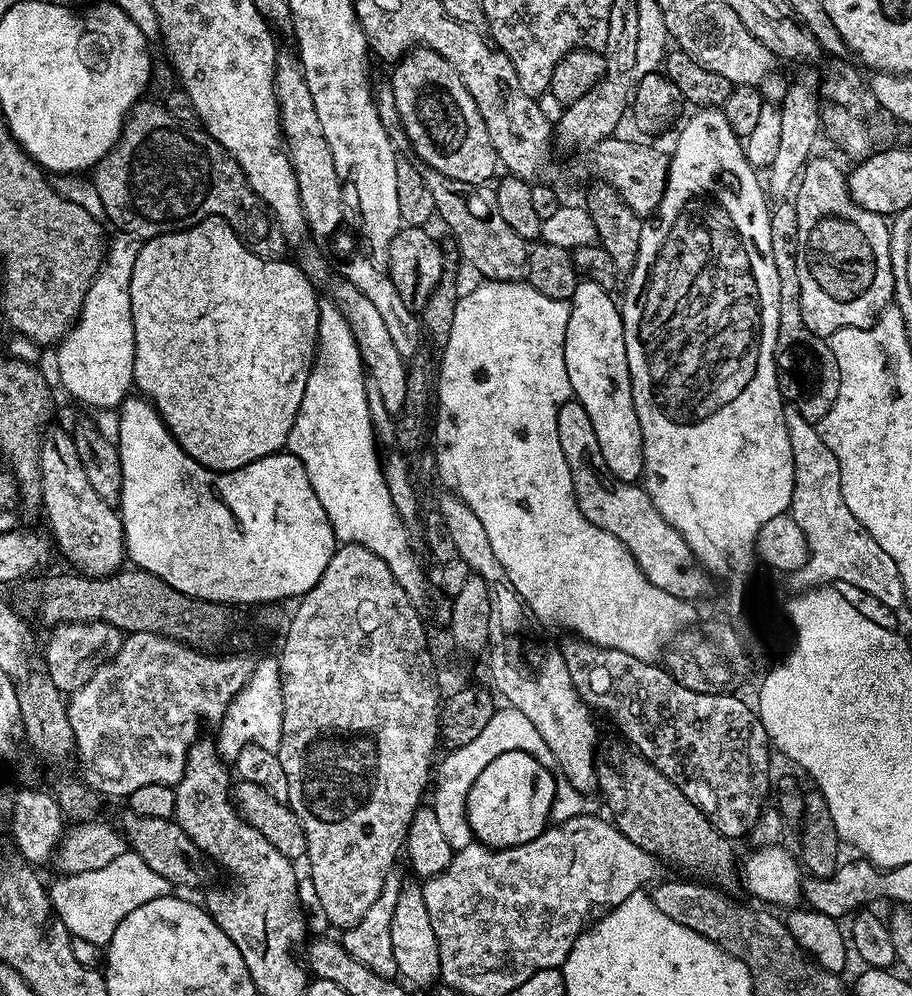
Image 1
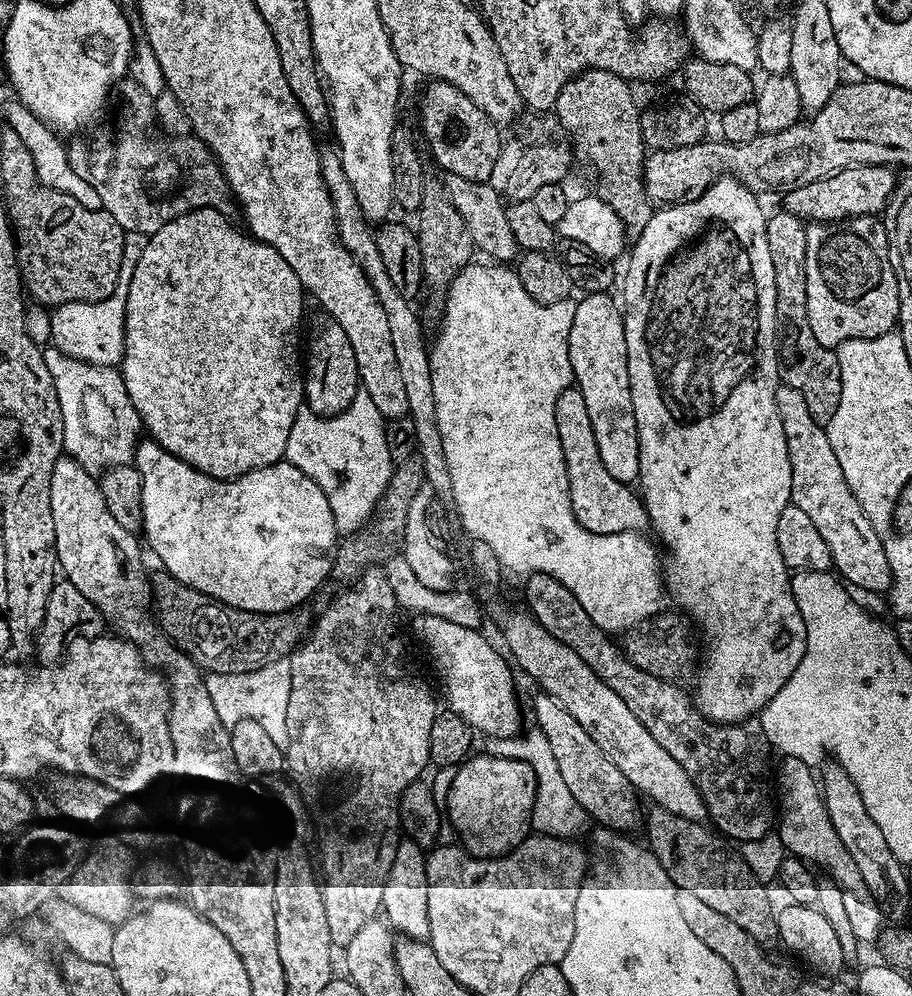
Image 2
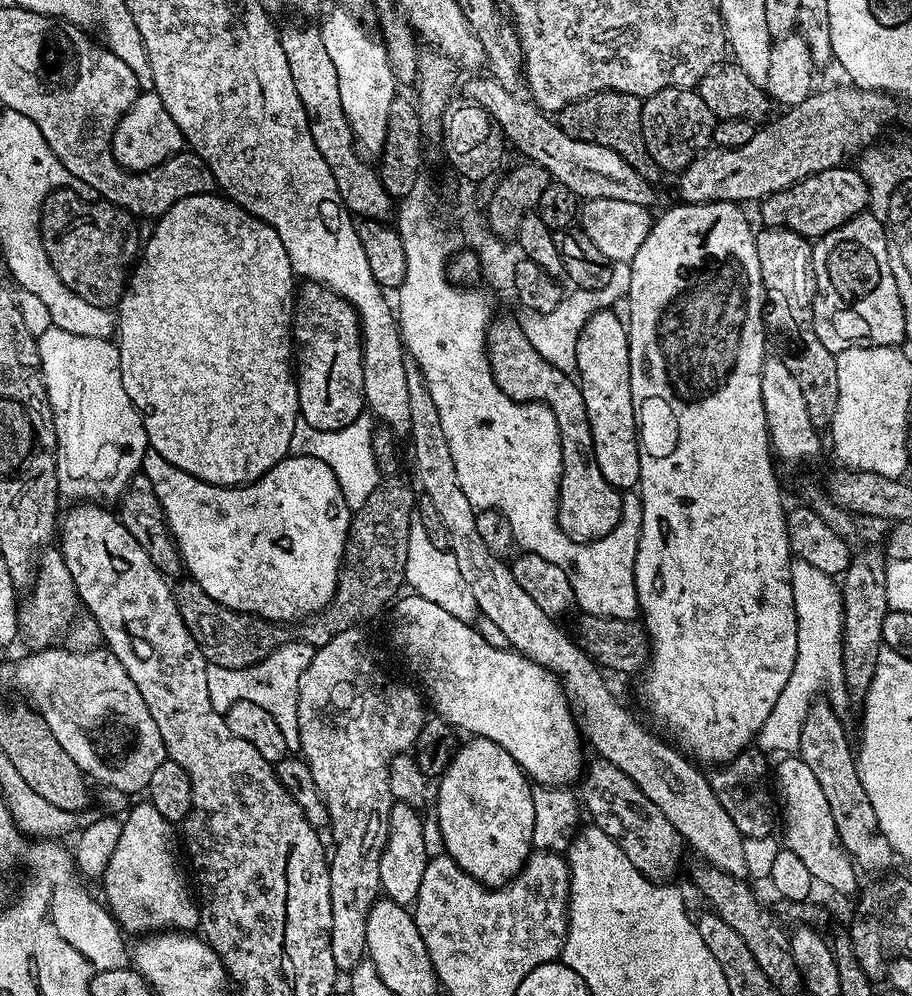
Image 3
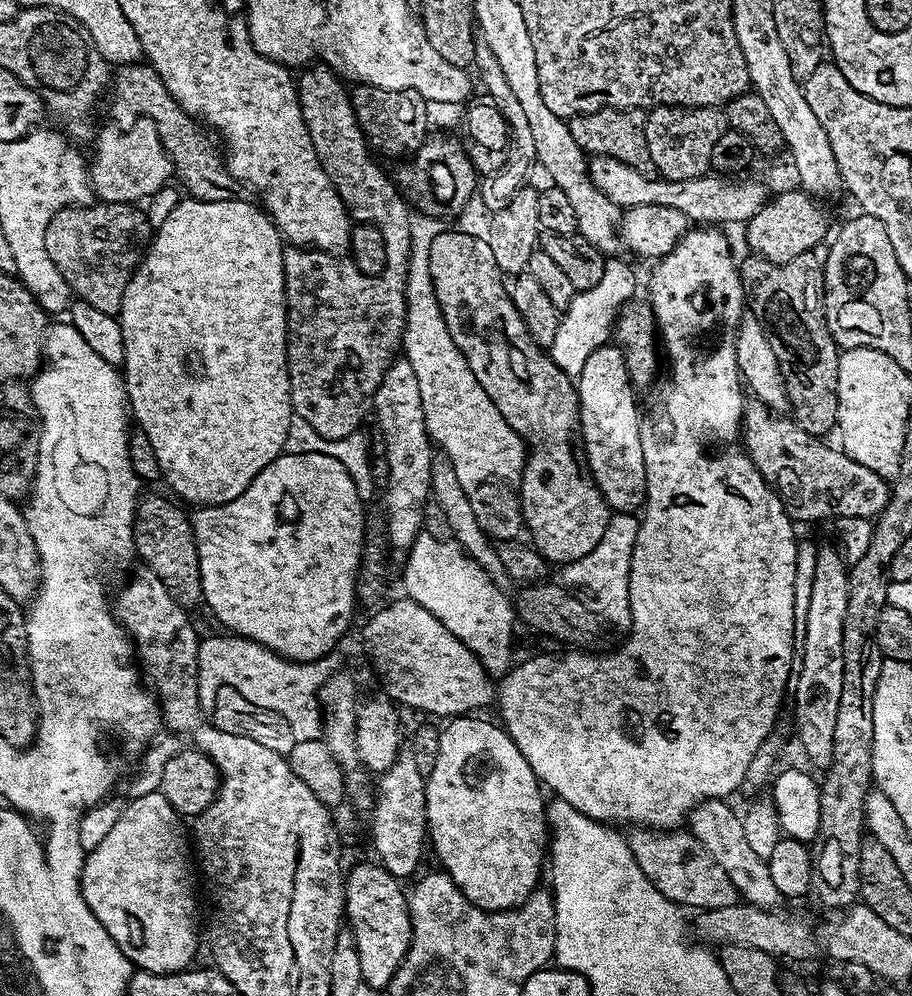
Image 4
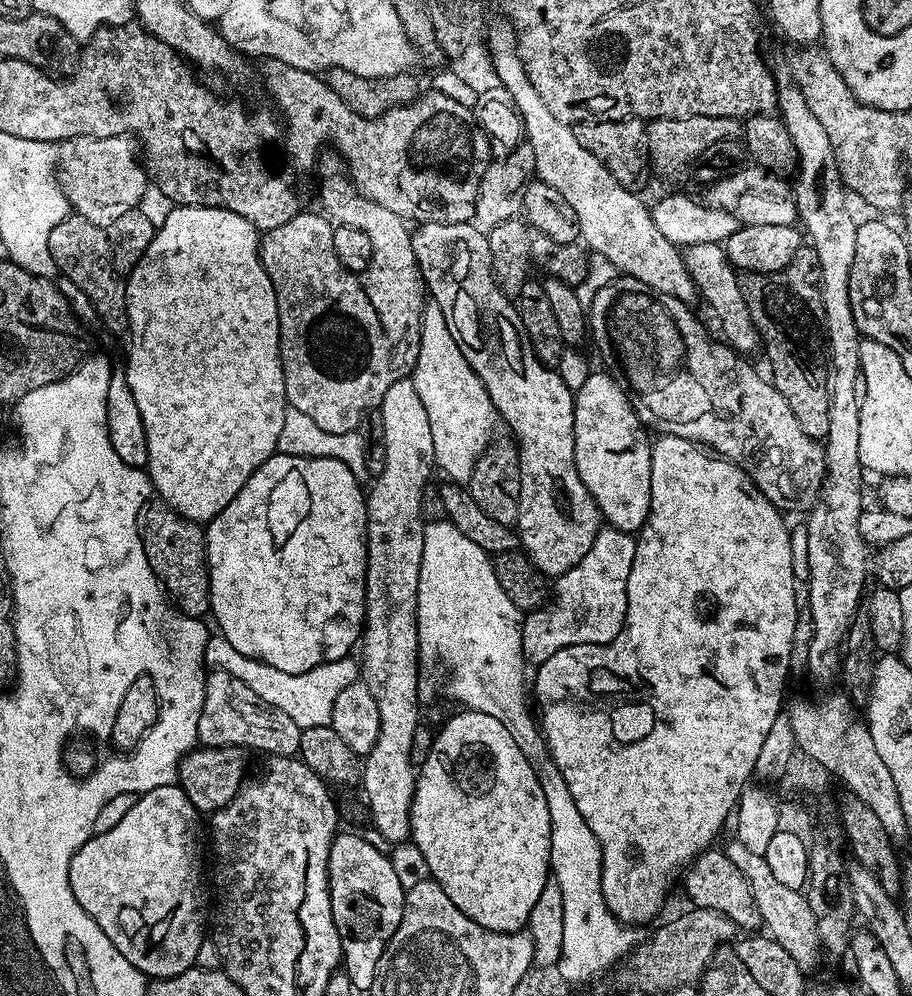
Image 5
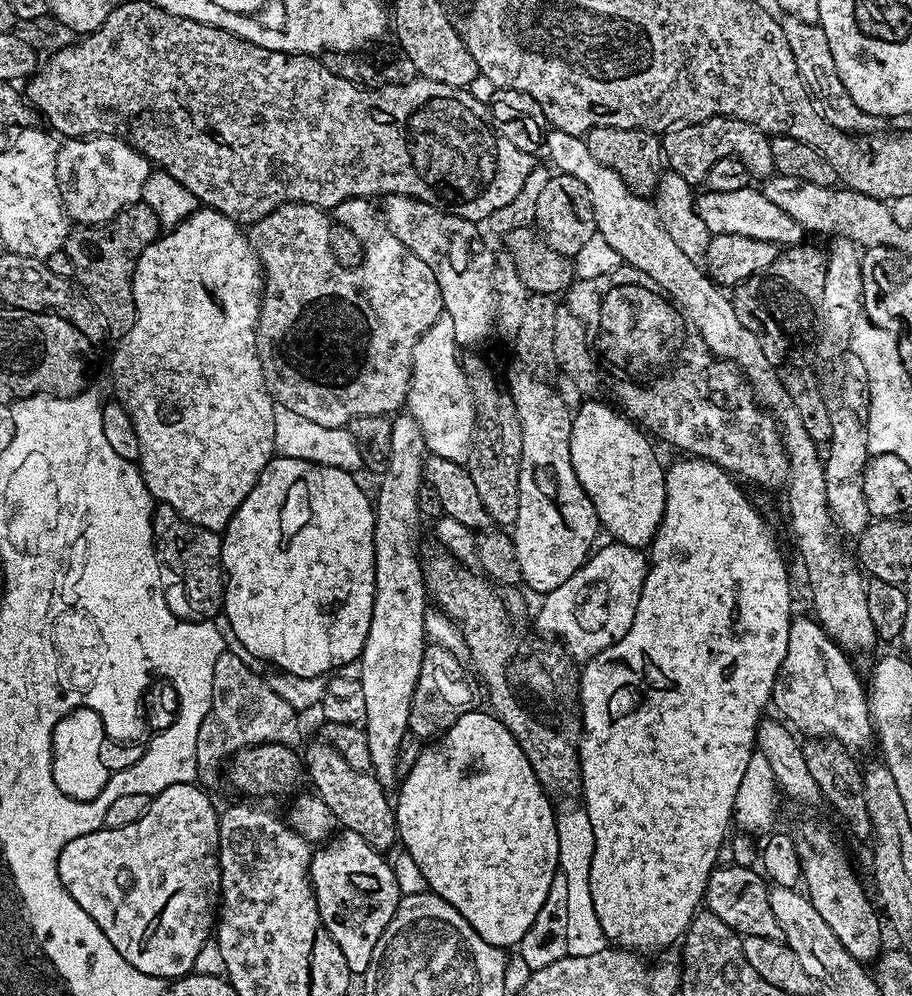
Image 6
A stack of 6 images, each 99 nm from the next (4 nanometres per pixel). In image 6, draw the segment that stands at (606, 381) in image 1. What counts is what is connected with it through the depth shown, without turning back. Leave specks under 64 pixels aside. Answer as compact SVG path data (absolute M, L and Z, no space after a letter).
M585 399L572 417L570 458L574 474L594 506L601 529L609 532L613 541L641 550L656 537L666 500L665 469L662 464L660 468L651 442L623 411L615 412L600 400Z

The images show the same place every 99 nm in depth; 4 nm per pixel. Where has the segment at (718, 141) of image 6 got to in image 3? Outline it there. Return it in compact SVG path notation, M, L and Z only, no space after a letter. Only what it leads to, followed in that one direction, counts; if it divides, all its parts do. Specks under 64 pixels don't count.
M667 88L641 103L641 128L647 153L663 173L678 174L712 144L718 119L695 89Z

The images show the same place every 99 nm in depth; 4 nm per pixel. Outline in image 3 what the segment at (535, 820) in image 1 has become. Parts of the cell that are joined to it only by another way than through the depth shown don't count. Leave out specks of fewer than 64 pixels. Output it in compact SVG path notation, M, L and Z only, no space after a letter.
M479 738L469 739L469 744L461 743L457 747L456 753L452 755L452 760L448 763L448 768L444 771L443 776L439 777L437 786L434 788L434 804L436 800L436 824L440 827L440 840L444 843L443 851L451 860L458 862L458 866L462 866L462 870L466 870L466 874L470 874L479 884L484 884L488 888L503 888L515 878L524 868L524 863L528 861L528 857L532 855L534 849L532 845L532 835L534 834L534 805L532 799L532 787L524 771L518 766L518 762L514 762L514 758L510 758L510 754L506 754L506 750L502 750L502 746L498 746L489 740Z

